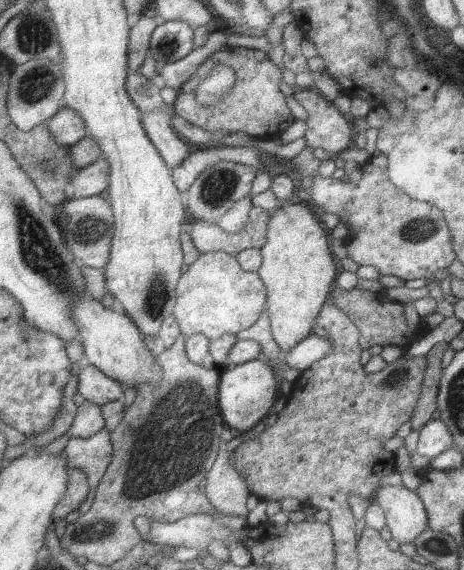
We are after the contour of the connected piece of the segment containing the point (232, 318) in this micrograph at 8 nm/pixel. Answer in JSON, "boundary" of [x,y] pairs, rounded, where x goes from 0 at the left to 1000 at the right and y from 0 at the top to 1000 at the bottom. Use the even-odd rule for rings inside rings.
{"boundary":[[[485,442],[433,446],[390,484],[377,502],[377,544],[373,558],[399,593],[438,586],[450,596],[468,596],[481,586],[511,589],[519,579],[545,572],[558,551],[575,540],[575,505],[554,477],[528,477],[511,453]]]}

